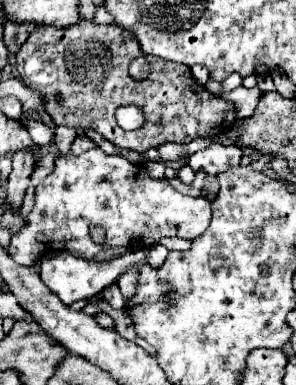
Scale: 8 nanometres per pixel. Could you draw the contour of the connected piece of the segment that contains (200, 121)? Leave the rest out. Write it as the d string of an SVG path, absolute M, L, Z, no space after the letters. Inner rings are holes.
M82 20L80 24L74 24L68 28L52 28L52 26L40 24L40 26L36 26L36 30L26 40L26 44L16 54L16 68L22 76L22 82L44 98L44 110L52 116L56 126L94 128L112 144L126 148L126 150L140 152L140 154L146 152L148 148L156 148L162 142L188 144L196 138L214 138L214 136L226 134L234 126L234 120L236 120L234 104L208 92L204 86L200 86L192 78L192 72L188 66L148 56L148 62L152 66L150 78L144 82L132 80L128 76L128 66L134 58L142 56L142 54L144 52L140 50L136 36L132 36L132 32L128 32L116 24L102 26L102 24L88 22L88 20ZM124 104L136 104L146 110L148 122L144 124L144 128L140 128L136 132L126 132L116 124L114 110Z

